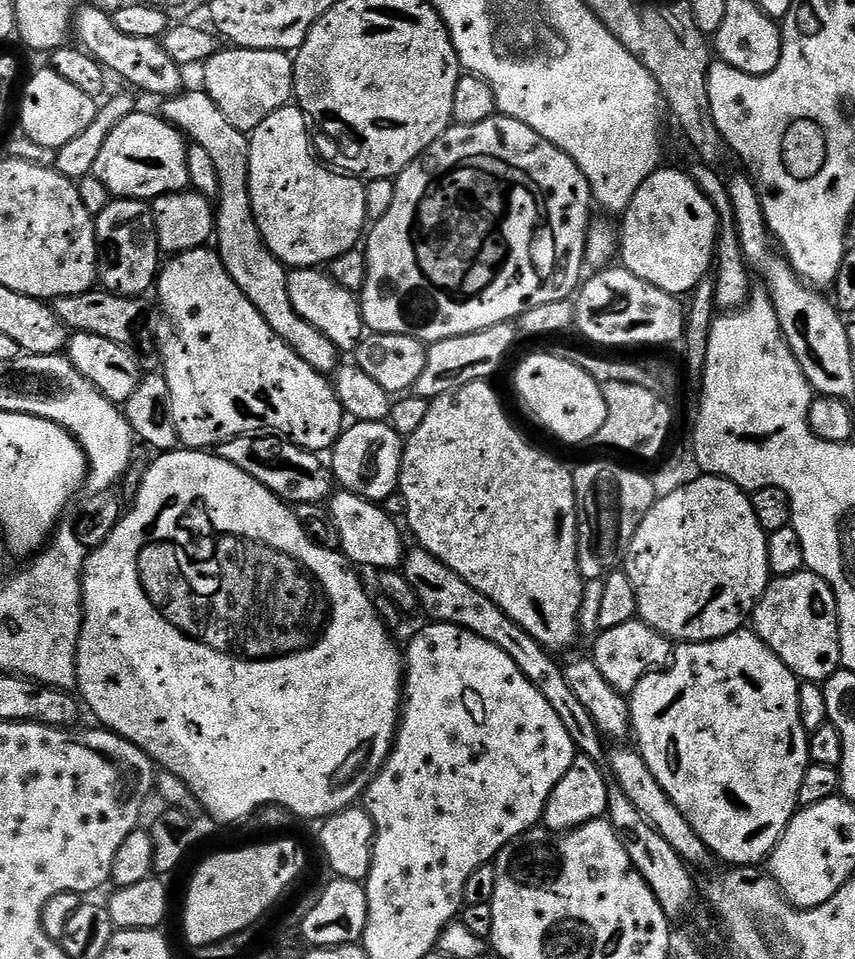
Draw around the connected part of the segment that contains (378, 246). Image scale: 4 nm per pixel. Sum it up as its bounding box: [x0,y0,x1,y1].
[358,114,594,345]

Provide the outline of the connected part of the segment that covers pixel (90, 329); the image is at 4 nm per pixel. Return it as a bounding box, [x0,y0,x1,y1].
[51,290,161,373]

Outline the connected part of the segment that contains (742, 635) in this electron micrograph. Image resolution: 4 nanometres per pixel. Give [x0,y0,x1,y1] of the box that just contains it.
[630,630,810,866]

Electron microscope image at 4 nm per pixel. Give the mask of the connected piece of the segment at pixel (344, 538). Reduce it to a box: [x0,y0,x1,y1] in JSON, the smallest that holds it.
[326,490,406,570]

